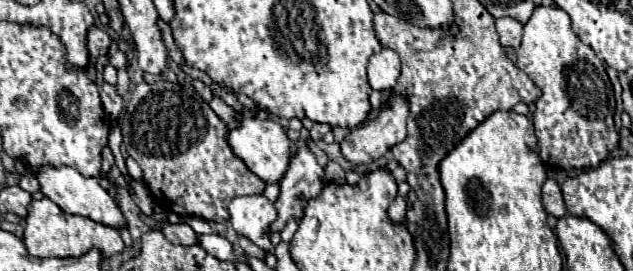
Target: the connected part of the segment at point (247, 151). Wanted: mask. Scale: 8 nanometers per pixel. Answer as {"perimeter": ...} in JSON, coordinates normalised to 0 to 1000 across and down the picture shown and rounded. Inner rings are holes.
{"perimeter":[[[381,424],[374,446],[378,446],[378,469],[359,476],[359,528],[368,550],[368,565],[419,675],[441,675],[460,594],[460,520],[450,476],[428,439]]]}

